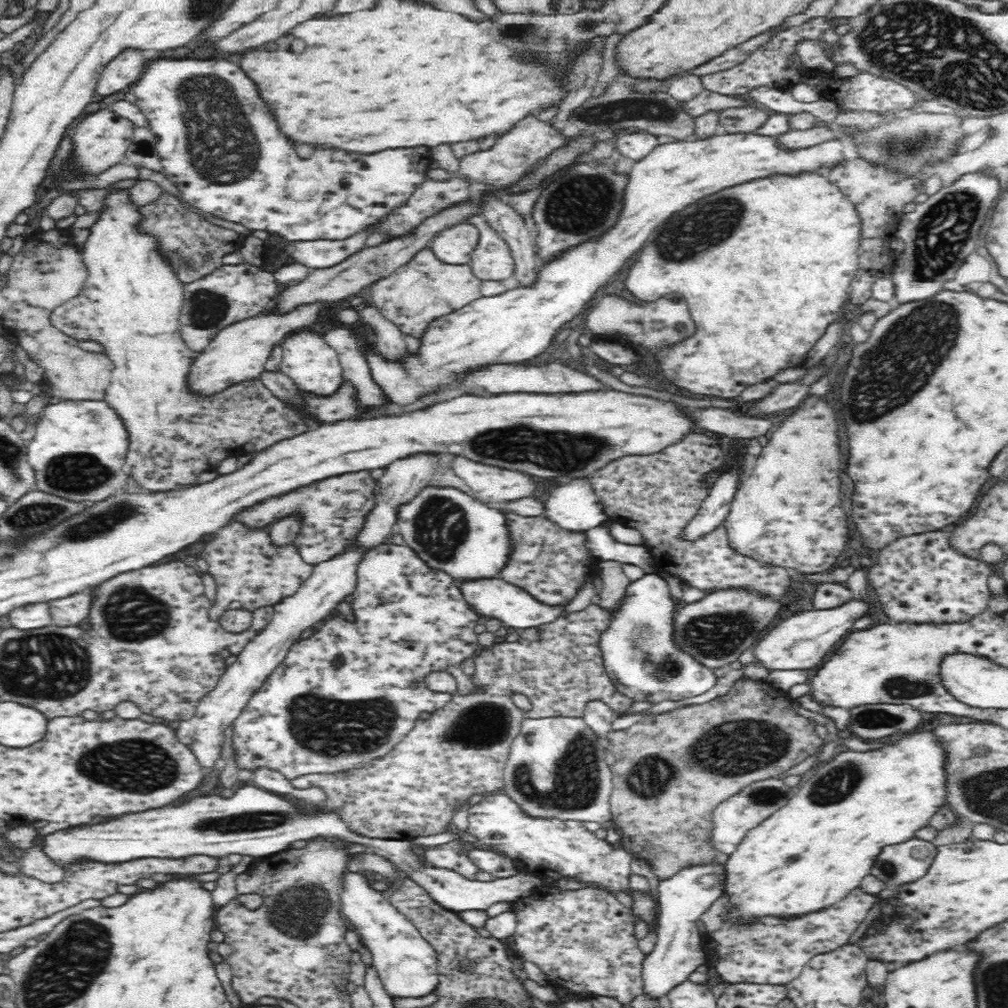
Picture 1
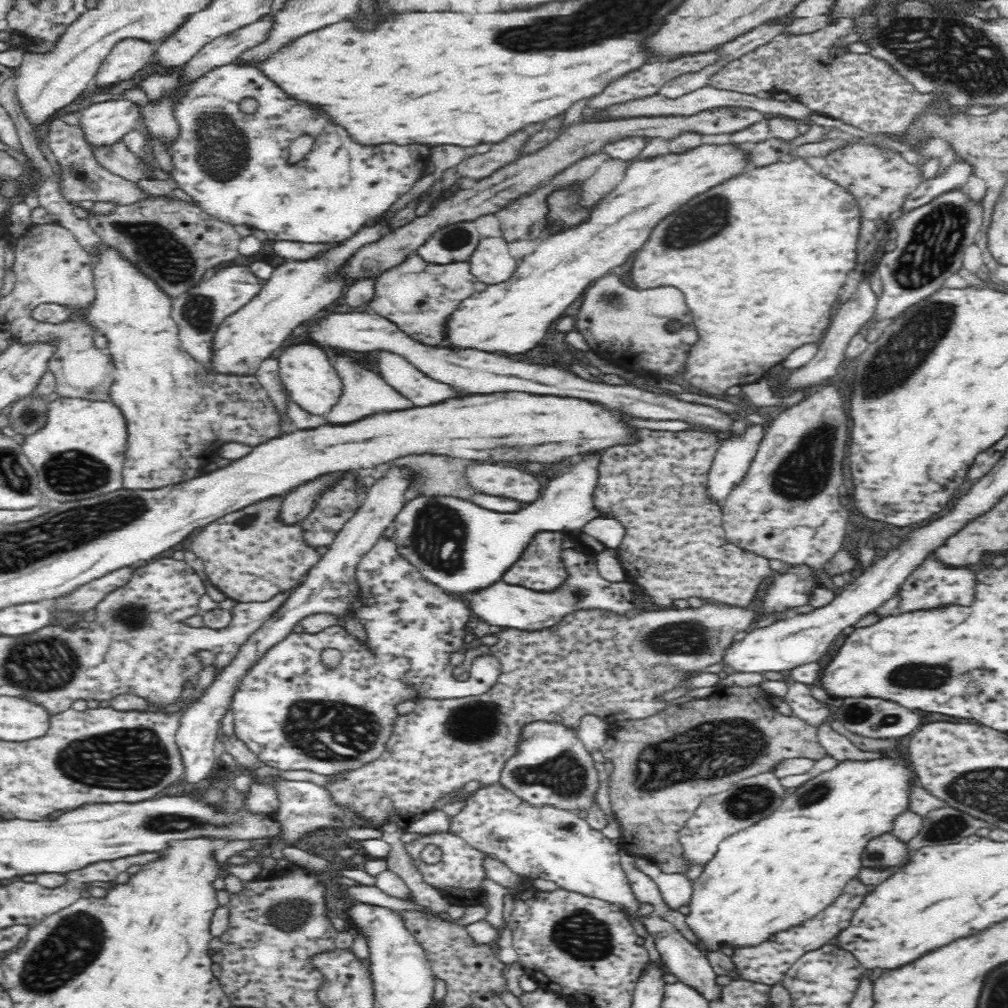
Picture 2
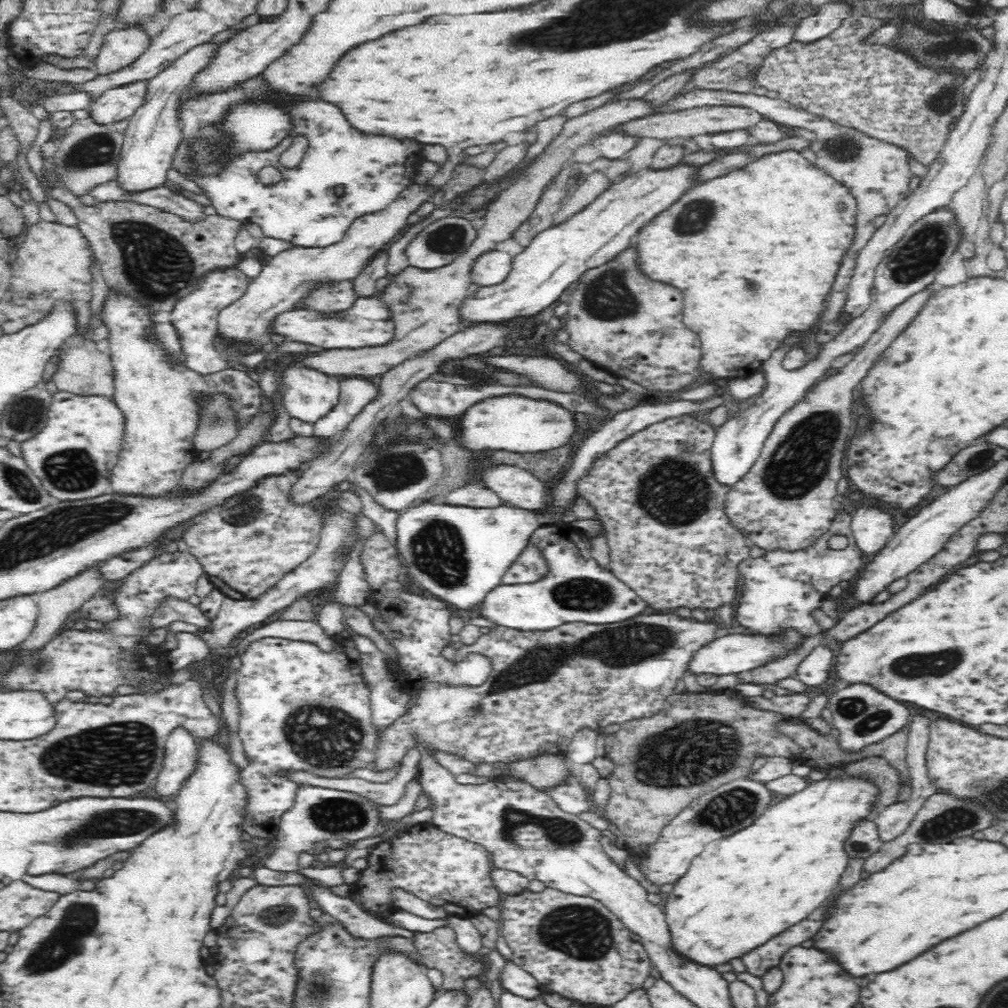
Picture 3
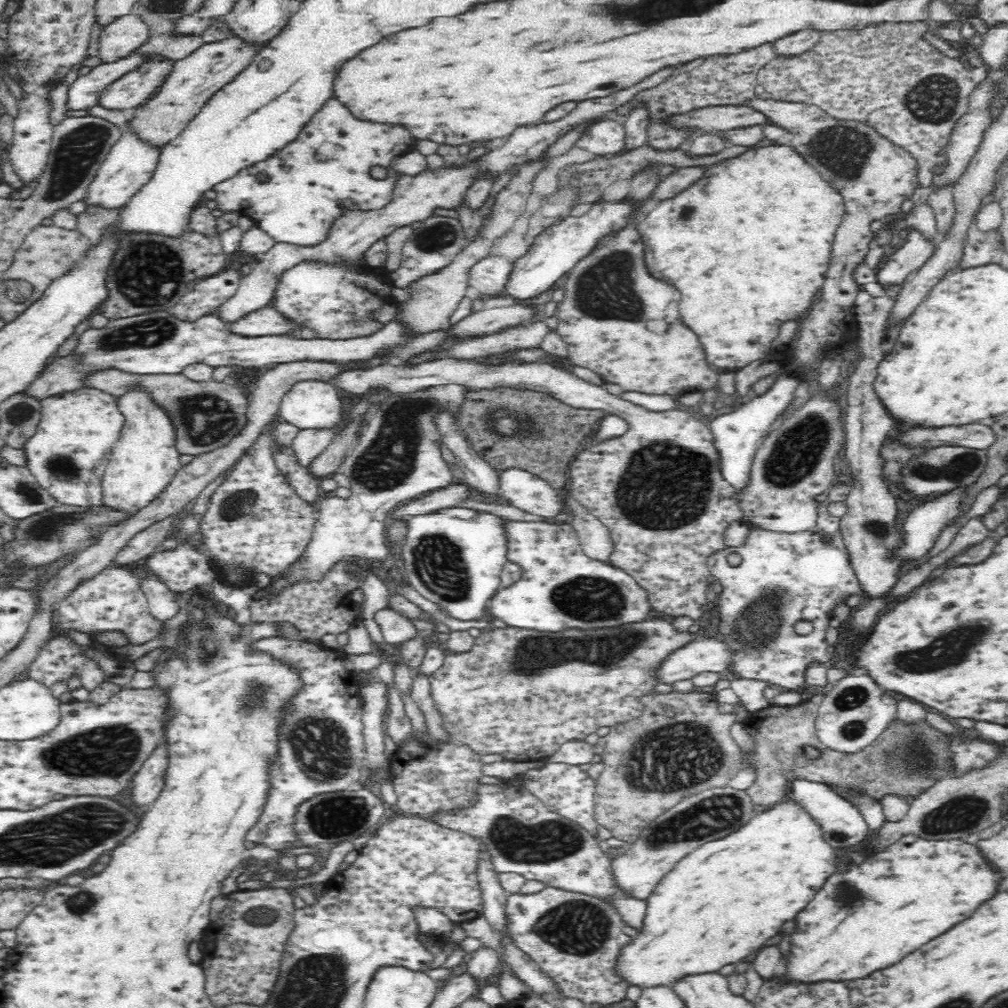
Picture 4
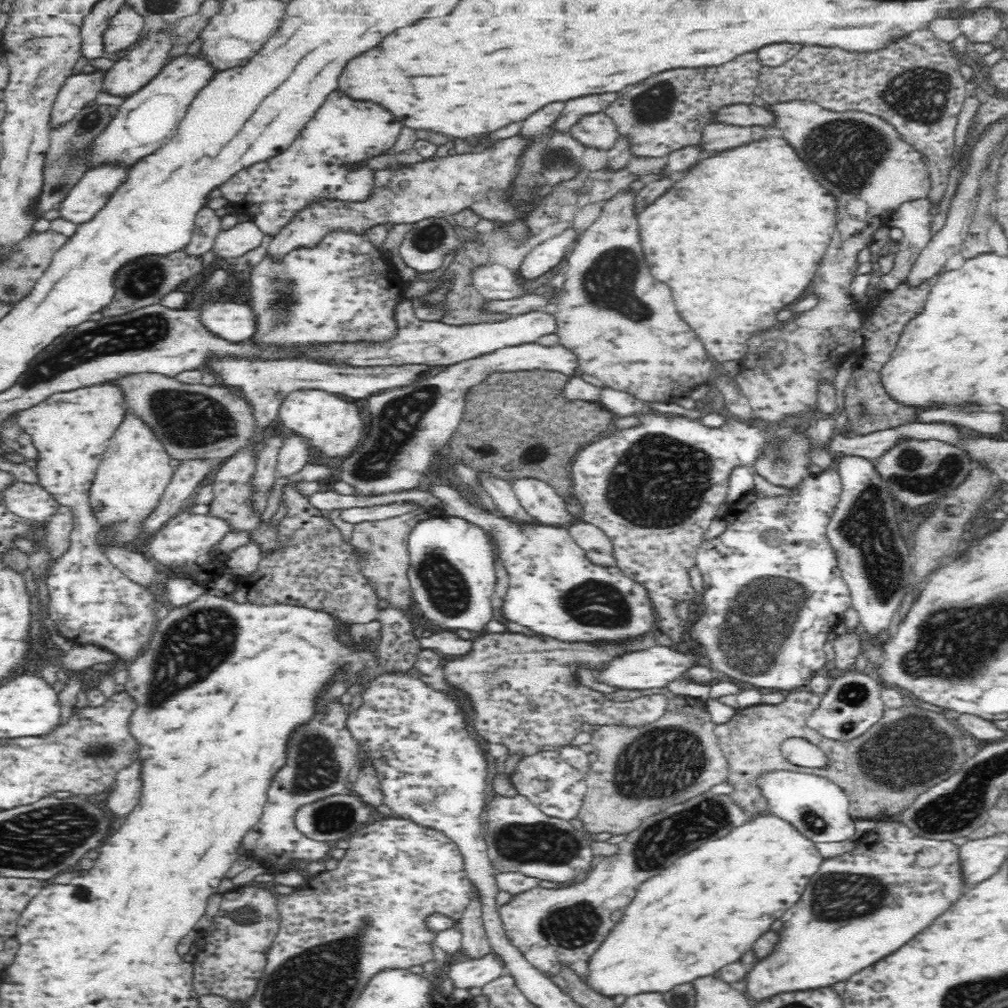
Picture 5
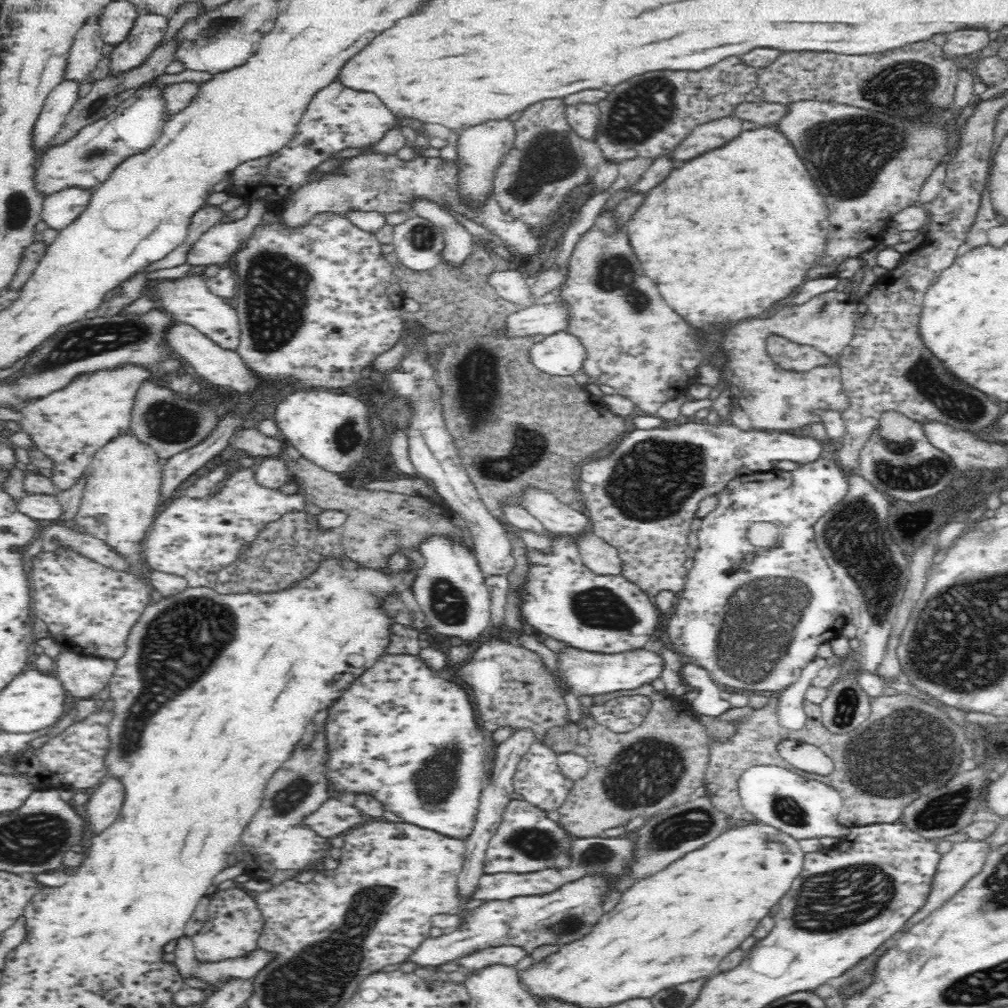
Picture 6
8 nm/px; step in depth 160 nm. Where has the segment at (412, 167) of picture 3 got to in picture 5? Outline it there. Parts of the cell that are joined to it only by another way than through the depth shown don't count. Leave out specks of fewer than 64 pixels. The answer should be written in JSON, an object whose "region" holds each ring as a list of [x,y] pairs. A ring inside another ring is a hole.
{"region":[[[333,90],[290,148],[233,174],[219,186],[221,196],[250,215],[263,234],[276,236],[297,210],[318,197],[344,201],[367,197],[374,170],[368,169],[364,160],[392,148],[399,138],[398,132],[400,122],[382,104],[352,100],[341,90]],[[353,165],[360,166],[353,168]]]}

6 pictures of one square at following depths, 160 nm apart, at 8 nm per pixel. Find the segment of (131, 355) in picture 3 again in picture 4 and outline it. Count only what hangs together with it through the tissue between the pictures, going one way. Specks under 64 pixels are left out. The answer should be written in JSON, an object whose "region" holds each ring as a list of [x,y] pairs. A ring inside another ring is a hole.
{"region":[[[132,388],[118,398],[118,406],[126,416],[126,422],[120,440],[112,448],[112,456],[108,456],[106,472],[101,476],[101,491],[103,506],[107,510],[130,514],[156,500],[183,465],[174,444],[170,419],[141,388]]]}

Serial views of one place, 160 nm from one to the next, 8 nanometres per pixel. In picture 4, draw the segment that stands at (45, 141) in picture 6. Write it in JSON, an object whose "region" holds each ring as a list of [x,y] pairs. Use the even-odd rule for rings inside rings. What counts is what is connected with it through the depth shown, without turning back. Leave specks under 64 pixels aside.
{"region":[[[130,54],[115,60],[111,63],[100,63],[95,68],[91,68],[88,74],[79,76],[68,87],[68,98],[66,98],[66,111],[86,112],[91,107],[99,105],[99,98],[102,91],[122,73],[132,70],[138,63],[141,63],[147,55]]]}

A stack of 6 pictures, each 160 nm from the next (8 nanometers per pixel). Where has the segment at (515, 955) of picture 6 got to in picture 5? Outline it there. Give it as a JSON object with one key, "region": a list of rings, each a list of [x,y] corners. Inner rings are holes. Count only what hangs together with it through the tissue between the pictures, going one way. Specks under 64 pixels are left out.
{"region":[[[490,952],[479,957],[463,958],[461,962],[449,965],[447,976],[456,988],[468,989],[481,987],[506,972],[504,961],[496,953]]]}

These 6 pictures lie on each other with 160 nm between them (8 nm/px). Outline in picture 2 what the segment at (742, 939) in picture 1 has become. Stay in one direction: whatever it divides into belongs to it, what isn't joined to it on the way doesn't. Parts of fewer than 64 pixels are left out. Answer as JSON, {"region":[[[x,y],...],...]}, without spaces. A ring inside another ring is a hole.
{"region":[[[852,878],[848,884],[846,884],[846,890],[834,899],[834,902],[827,906],[824,910],[821,910],[816,918],[808,920],[808,922],[802,922],[800,926],[795,926],[780,932],[780,934],[774,934],[772,936],[772,944],[759,944],[754,950],[750,946],[746,948],[740,948],[737,953],[731,956],[732,962],[736,965],[736,972],[731,972],[729,975],[732,978],[746,979],[752,982],[759,982],[762,984],[776,984],[782,982],[784,974],[792,966],[792,963],[804,954],[806,950],[814,950],[814,948],[828,944],[829,940],[832,940],[845,926],[848,926],[854,910],[864,894],[866,894],[866,886],[862,884],[860,878]]]}

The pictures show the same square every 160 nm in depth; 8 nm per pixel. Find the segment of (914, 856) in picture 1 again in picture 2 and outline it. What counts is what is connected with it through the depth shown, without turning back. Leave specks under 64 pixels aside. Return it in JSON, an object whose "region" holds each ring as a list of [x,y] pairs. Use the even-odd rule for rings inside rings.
{"region":[[[890,833],[870,837],[870,842],[864,845],[862,852],[862,866],[890,866],[890,864],[902,864],[906,860],[904,856],[905,843],[894,838]]]}

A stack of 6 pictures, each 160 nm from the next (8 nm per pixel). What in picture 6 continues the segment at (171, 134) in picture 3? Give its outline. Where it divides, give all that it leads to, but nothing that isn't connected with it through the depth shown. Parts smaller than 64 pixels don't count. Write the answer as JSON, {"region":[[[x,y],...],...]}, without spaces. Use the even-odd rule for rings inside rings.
{"region":[[[66,188],[55,192],[50,196],[43,197],[40,218],[49,230],[56,232],[63,230],[84,210],[88,204],[90,190],[79,188]]]}

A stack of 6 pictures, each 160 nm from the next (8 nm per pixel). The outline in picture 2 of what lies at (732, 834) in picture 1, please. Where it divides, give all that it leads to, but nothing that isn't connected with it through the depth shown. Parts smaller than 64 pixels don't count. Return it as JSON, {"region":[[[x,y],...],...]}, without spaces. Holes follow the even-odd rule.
{"region":[[[773,771],[762,772],[752,778],[744,778],[740,786],[732,784],[726,792],[704,798],[700,806],[694,810],[694,814],[688,818],[688,822],[678,830],[678,842],[682,846],[682,862],[688,870],[692,866],[704,865],[716,852],[716,844],[720,840],[766,818],[770,812],[774,812],[782,804],[782,798],[784,798],[784,788],[778,784]]]}

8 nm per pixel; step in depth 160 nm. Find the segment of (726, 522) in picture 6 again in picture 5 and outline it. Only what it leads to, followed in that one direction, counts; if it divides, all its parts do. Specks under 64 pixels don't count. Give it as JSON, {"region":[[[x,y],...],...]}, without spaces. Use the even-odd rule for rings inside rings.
{"region":[[[833,465],[822,469],[820,473],[813,473],[801,478],[795,485],[783,487],[784,490],[780,490],[780,494],[764,494],[760,490],[750,489],[741,497],[738,497],[730,504],[730,510],[726,512],[726,516],[721,516],[722,522],[726,524],[724,532],[714,536],[714,538],[702,540],[698,545],[695,554],[696,558],[694,558],[694,564],[696,564],[698,572],[700,572],[704,590],[702,590],[702,594],[698,594],[698,596],[702,596],[702,602],[698,602],[698,606],[700,606],[698,618],[688,628],[690,640],[694,640],[698,644],[698,648],[700,648],[700,652],[708,658],[709,668],[722,672],[724,678],[736,680],[736,682],[744,682],[744,684],[752,684],[752,686],[756,686],[756,690],[762,692],[776,690],[789,692],[804,689],[808,680],[816,672],[828,670],[829,663],[824,653],[824,645],[828,640],[828,634],[833,631],[834,626],[843,621],[842,614],[851,607],[850,602],[848,602],[848,588],[846,588],[846,584],[841,578],[842,573],[840,570],[836,570],[836,560],[832,558],[834,556],[832,547],[828,546],[826,538],[824,538],[824,528],[841,497],[843,489],[839,472],[836,471],[836,467]],[[772,530],[775,531],[774,538],[772,540],[764,540],[764,532]]]}

